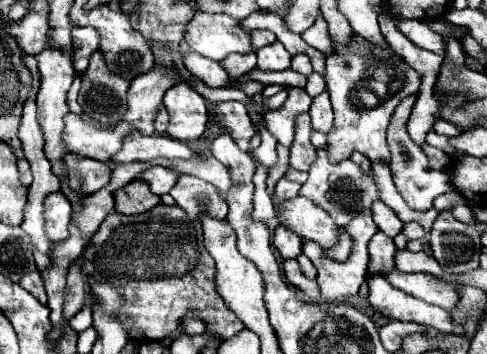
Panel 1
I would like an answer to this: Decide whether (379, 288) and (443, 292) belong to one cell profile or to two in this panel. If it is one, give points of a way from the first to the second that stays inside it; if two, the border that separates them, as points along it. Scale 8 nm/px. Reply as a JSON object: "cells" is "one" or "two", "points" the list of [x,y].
{"cells":"two","points":[[382,275],[398,290],[403,290],[406,294],[418,298],[418,300],[423,300],[428,304],[433,304],[449,311]]}

